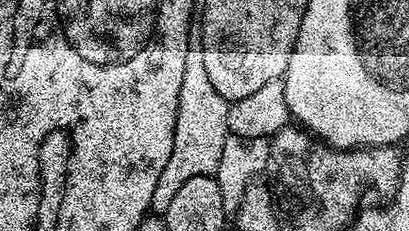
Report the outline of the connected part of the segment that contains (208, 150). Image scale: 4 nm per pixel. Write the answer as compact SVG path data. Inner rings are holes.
M199 23L188 26L188 49L186 50L186 71L182 73L182 90L178 93L178 118L174 122L174 150L170 150L170 158L166 167L158 177L158 186L154 186L154 198L151 211L162 214L174 194L190 178L199 176L215 176L218 162L222 162L222 146L226 146L226 138L230 135L226 114L229 101L214 90L206 71L206 62L202 55L202 34Z

